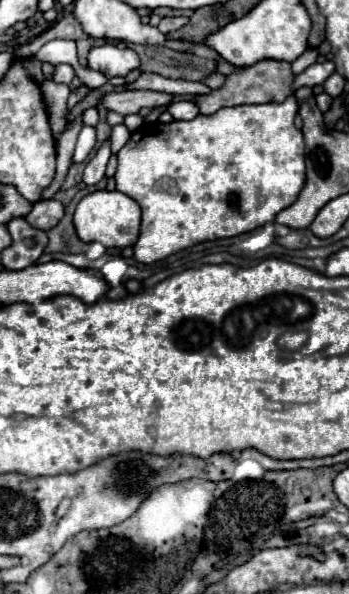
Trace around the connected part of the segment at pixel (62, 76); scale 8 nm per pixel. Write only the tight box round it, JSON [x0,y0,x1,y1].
[53,64,75,84]

